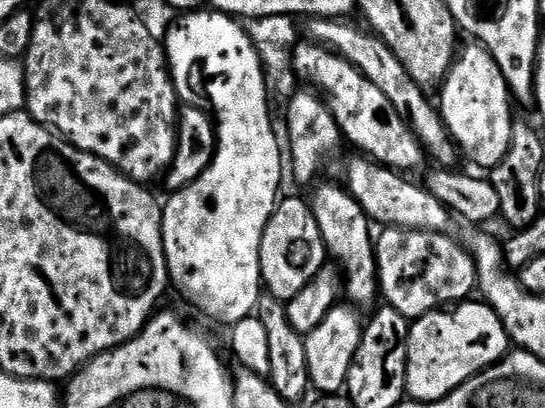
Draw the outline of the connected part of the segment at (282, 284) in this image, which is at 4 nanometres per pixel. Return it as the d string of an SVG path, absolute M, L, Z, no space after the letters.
M283 198L275 207L268 225L264 229L264 237L260 245L260 269L262 270L262 282L265 290L272 297L288 301L316 277L316 273L327 262L328 256L326 246L322 240L320 229L316 225L316 217L310 211L309 202L303 199L286 199Z

